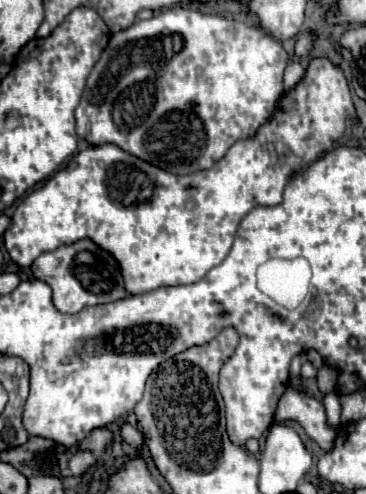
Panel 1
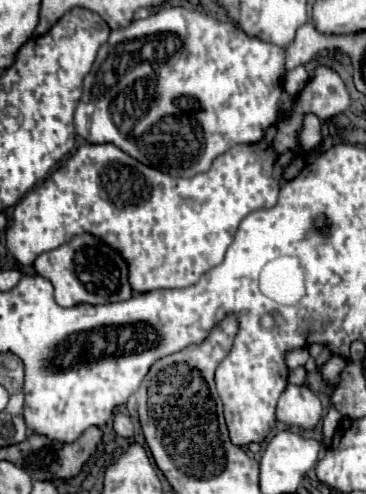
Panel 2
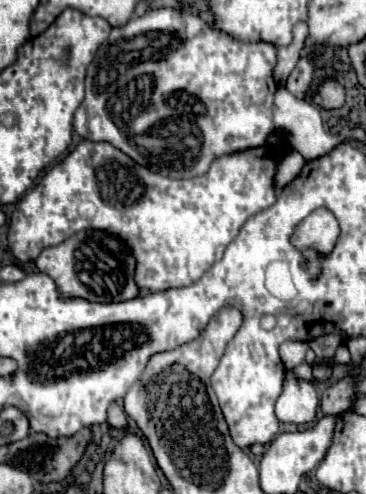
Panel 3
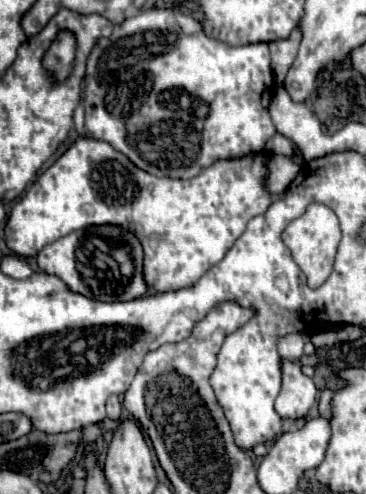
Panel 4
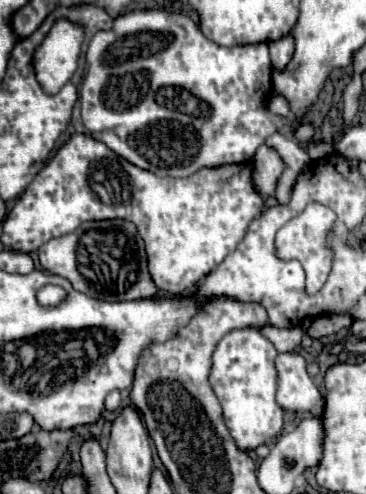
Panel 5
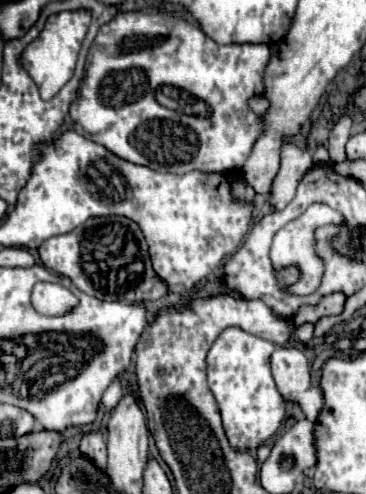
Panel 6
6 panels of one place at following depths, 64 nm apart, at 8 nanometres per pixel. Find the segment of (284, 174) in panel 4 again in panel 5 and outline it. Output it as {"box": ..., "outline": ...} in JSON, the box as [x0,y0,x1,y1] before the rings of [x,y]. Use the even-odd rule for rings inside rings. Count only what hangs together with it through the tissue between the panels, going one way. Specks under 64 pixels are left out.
{"box":[250,144,284,196],"outline":[[[262,144],[252,156],[250,164],[256,164],[256,176],[252,176],[252,182],[256,184],[256,188],[260,188],[260,194],[274,196],[276,182],[284,170],[284,162],[278,152],[268,144]]]}

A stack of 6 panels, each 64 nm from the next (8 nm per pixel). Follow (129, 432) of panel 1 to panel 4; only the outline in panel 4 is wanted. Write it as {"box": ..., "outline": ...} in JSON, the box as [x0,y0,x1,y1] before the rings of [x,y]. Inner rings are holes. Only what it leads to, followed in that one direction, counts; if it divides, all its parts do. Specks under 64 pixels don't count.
{"box":[106,396,122,422],"outline":[[[110,396],[110,398],[108,398],[106,412],[108,412],[108,416],[110,416],[112,420],[116,420],[116,422],[120,420],[120,416],[122,416],[122,402],[120,402],[118,396]]]}

